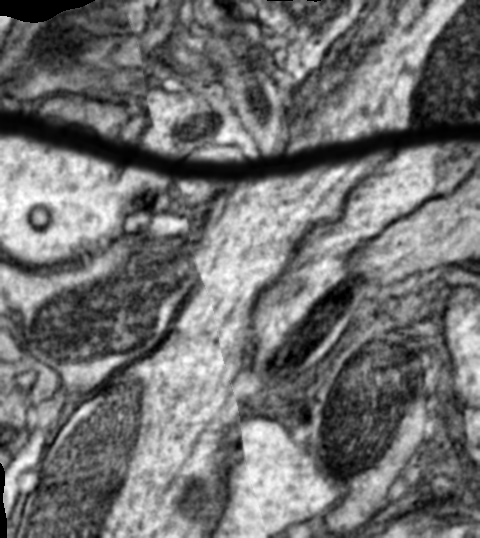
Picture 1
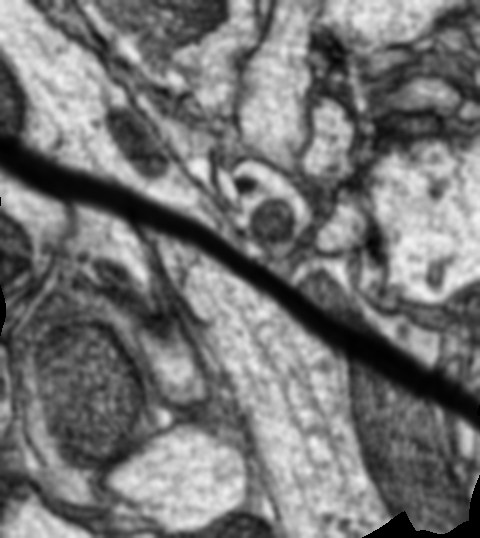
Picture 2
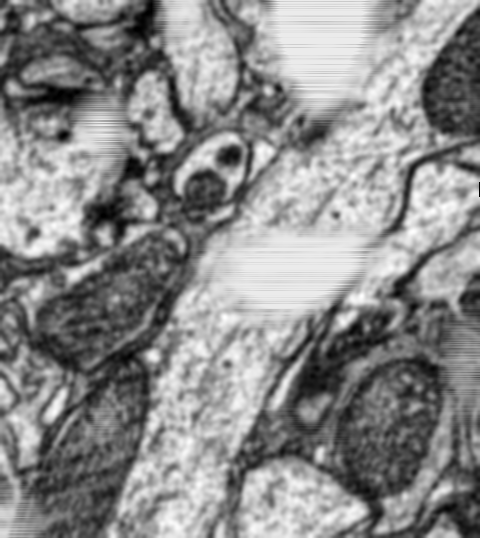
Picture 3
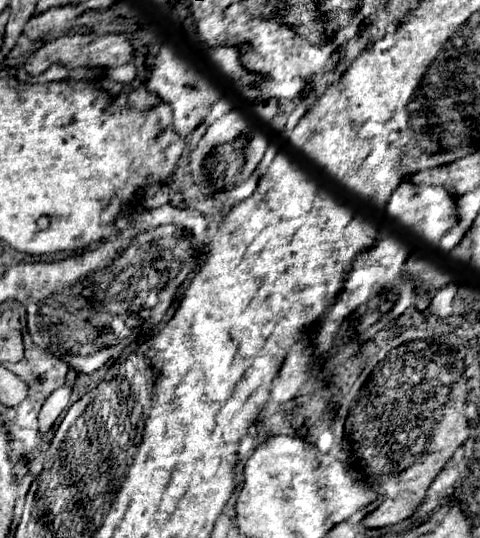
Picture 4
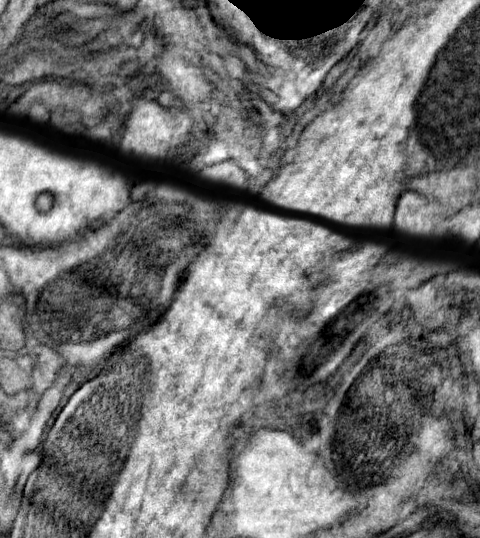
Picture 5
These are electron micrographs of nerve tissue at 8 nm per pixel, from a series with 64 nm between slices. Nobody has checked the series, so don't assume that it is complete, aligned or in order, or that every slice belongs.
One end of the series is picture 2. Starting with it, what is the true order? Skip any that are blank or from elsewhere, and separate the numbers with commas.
2, 3, 4, 5, 1

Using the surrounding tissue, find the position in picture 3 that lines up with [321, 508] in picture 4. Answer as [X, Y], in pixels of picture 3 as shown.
[312, 520]

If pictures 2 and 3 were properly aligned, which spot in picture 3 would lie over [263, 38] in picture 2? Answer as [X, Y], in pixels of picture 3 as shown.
[212, 9]

